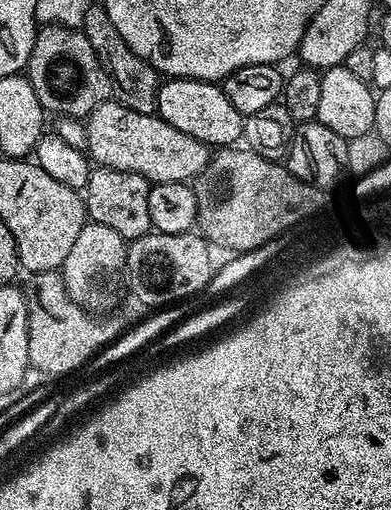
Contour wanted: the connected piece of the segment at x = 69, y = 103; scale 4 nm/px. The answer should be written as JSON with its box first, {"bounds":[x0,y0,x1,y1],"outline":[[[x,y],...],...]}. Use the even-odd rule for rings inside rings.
{"bounds":[27,25,110,118],"outline":[[[41,25],[29,56],[27,76],[46,114],[57,117],[88,118],[95,107],[110,100],[109,72],[95,47],[81,29],[66,25]]]}

